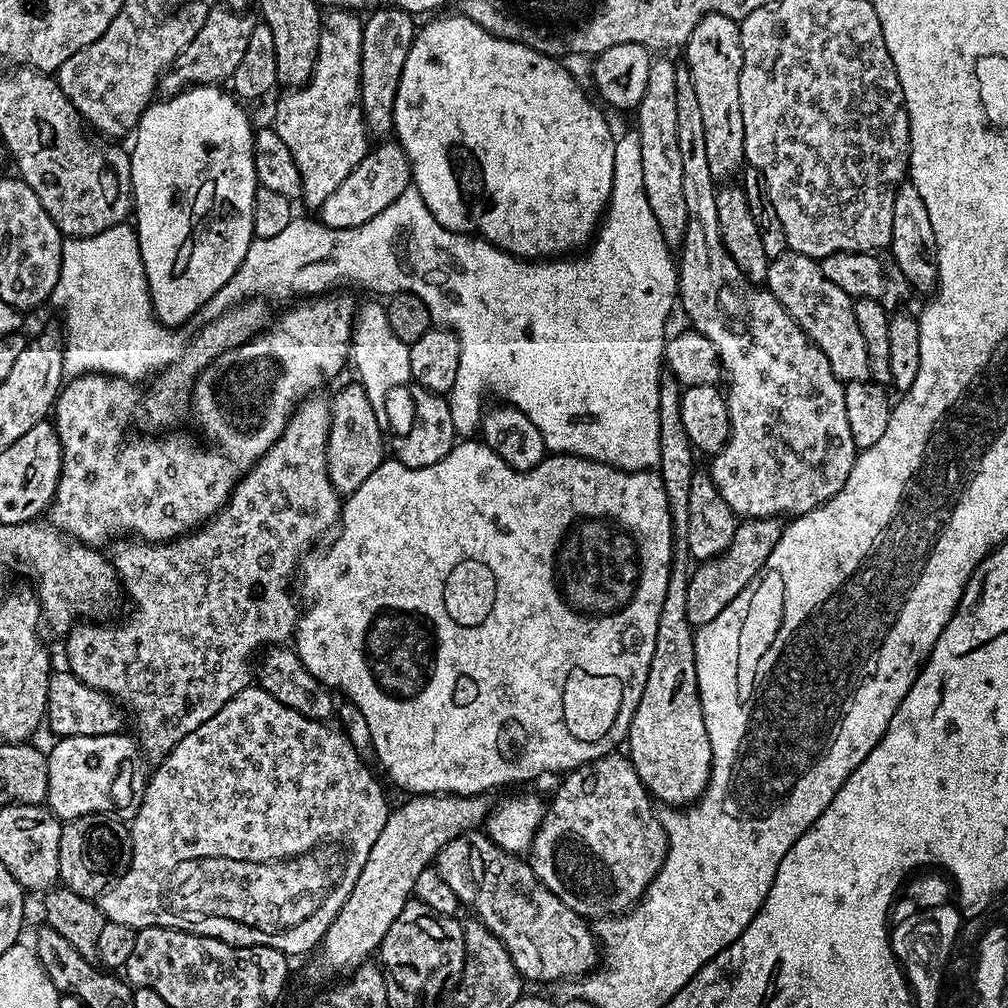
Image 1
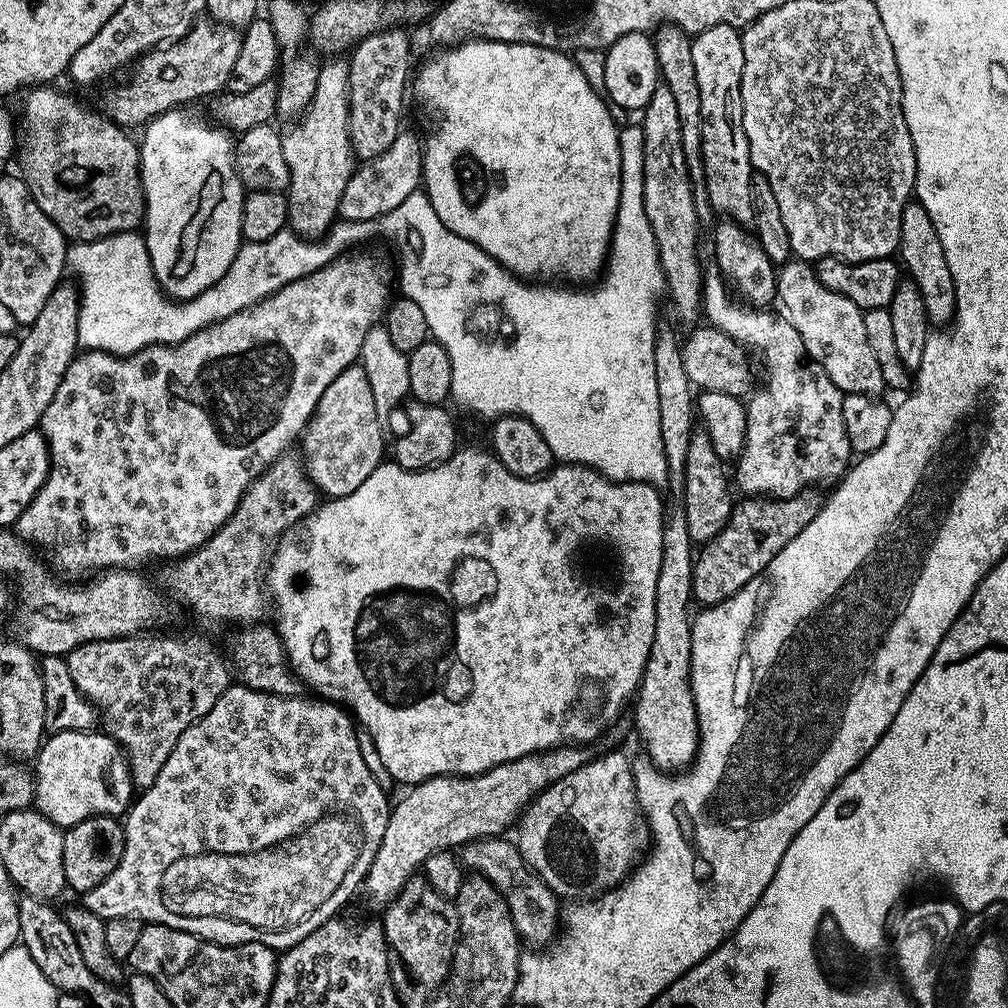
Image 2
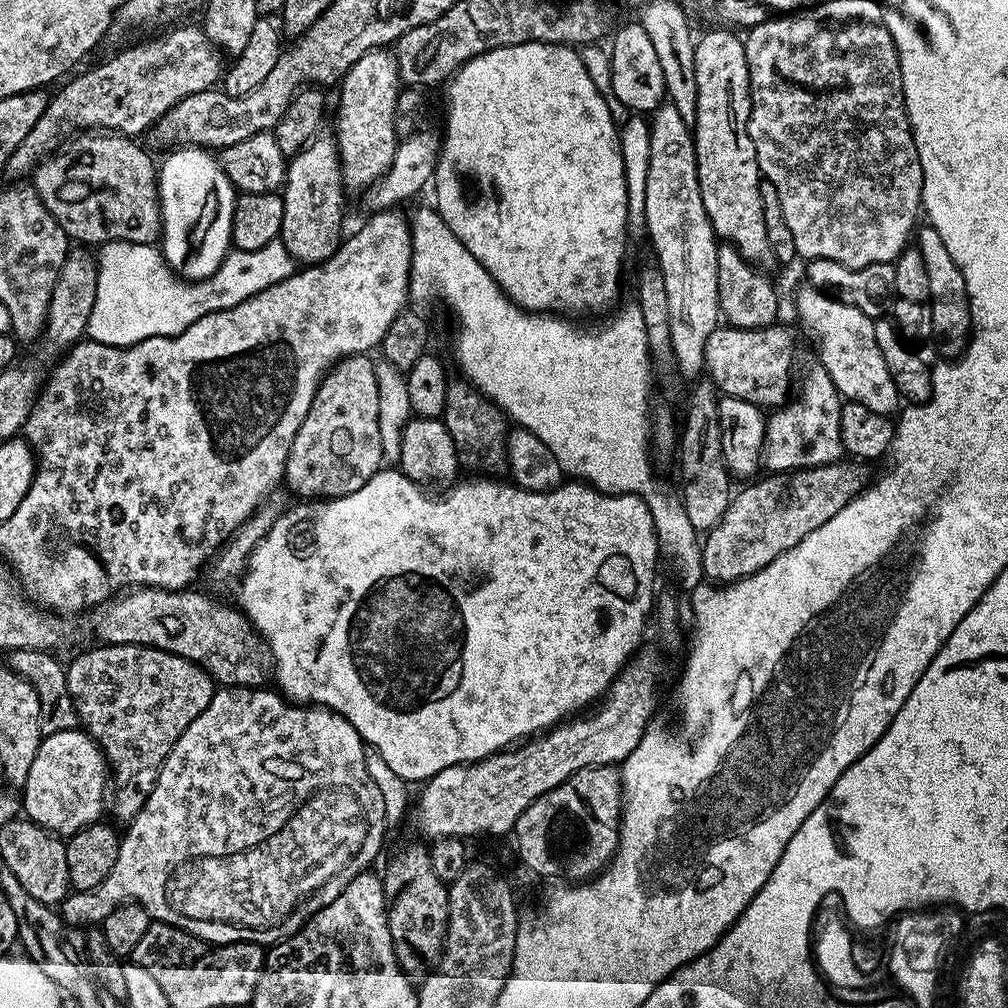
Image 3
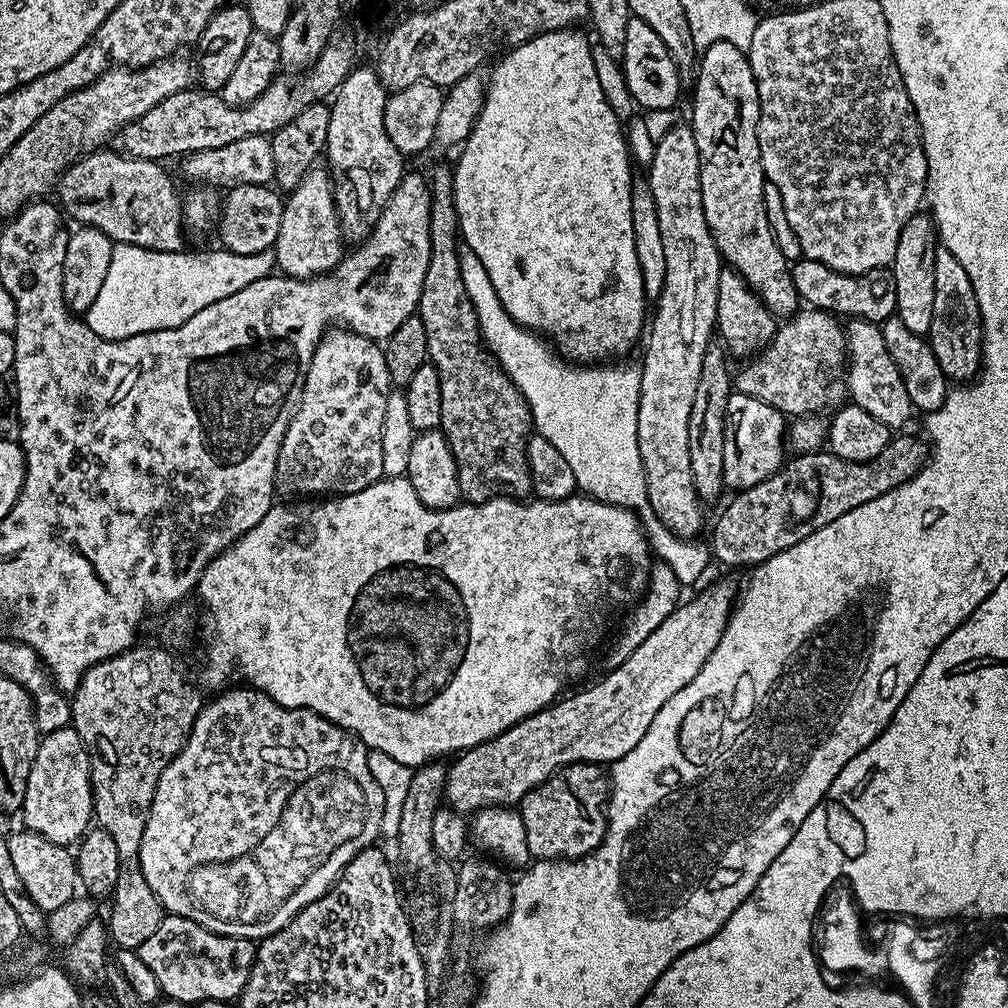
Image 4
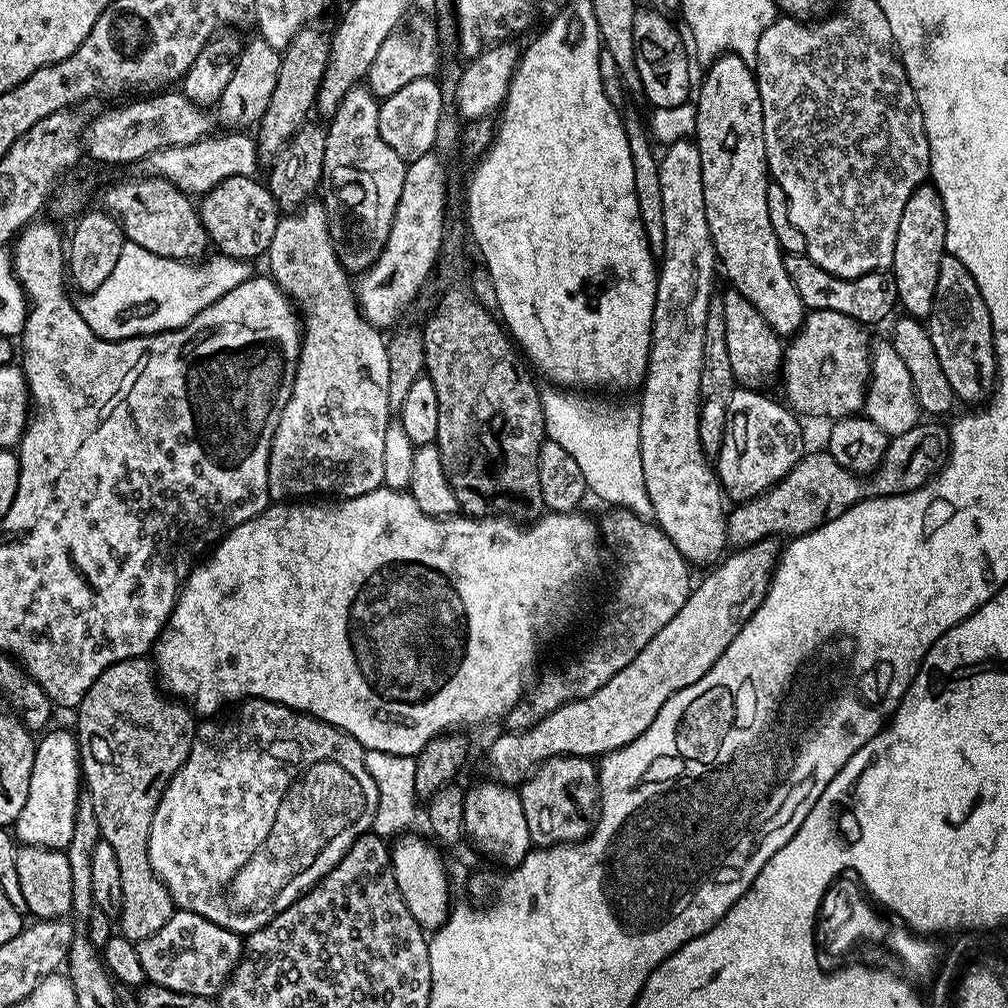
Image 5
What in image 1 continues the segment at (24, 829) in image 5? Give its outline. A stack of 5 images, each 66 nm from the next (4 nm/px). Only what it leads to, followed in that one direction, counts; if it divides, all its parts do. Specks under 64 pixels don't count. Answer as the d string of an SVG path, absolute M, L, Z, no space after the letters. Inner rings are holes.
M128 734L114 736L65 736L55 741L48 758L48 798L47 807L61 822L76 820L80 816L91 816L94 812L105 814L135 814L140 808L146 787L146 771L136 759L142 753L137 741Z

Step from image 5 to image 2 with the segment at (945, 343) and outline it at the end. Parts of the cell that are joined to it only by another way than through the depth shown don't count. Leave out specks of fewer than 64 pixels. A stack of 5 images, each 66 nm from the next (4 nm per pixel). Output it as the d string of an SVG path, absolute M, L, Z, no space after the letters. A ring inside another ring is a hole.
M909 202L902 210L898 256L907 275L916 284L925 300L929 321L936 326L947 325L956 315L954 278L950 274L950 266L946 266L946 254L942 250L942 242L938 242L938 230L934 230L930 214L926 214L926 210L918 202Z

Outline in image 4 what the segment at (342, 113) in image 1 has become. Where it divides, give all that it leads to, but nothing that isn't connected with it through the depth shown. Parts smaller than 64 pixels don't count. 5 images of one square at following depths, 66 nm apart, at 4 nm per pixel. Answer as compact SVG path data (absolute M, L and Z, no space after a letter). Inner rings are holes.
M313 166L284 200L282 226L278 226L278 238L274 245L275 267L283 275L299 280L323 276L340 263L340 244L340 219L332 193L332 177L327 167Z

